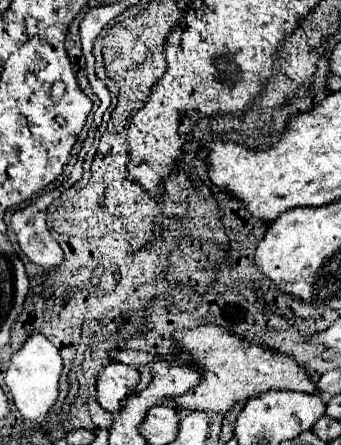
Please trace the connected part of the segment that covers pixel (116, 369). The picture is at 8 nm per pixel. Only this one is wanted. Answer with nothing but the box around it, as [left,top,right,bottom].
[97,362,141,414]

